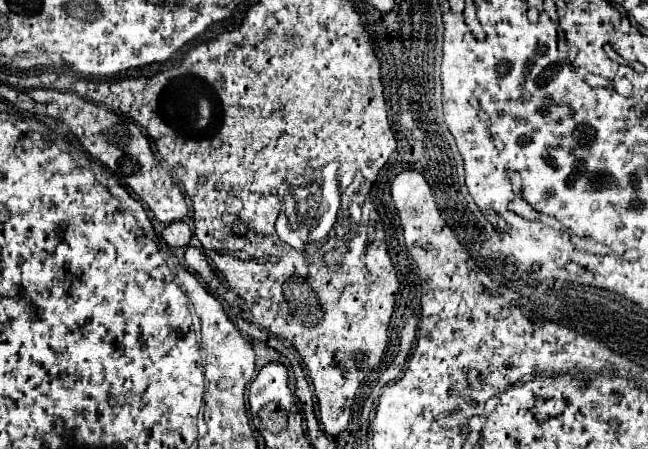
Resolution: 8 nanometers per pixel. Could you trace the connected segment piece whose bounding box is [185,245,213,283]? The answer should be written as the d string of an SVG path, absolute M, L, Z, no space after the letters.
M189 245L189 247L185 249L185 263L187 263L187 267L189 267L193 273L197 273L203 281L209 283L209 281L213 279L213 269L209 267L207 257L205 257L197 247Z

